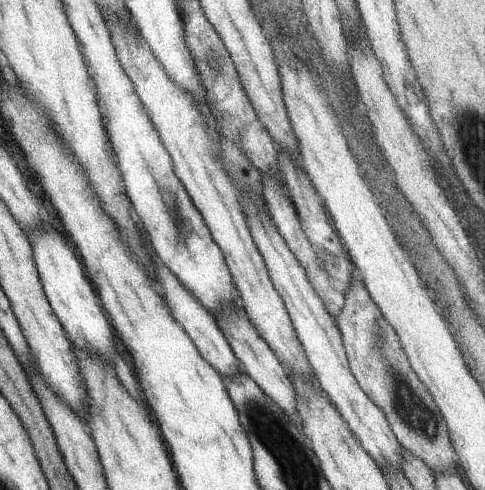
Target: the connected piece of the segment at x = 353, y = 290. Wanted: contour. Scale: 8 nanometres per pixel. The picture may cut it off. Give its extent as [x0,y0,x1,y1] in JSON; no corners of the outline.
[337,264,455,474]

